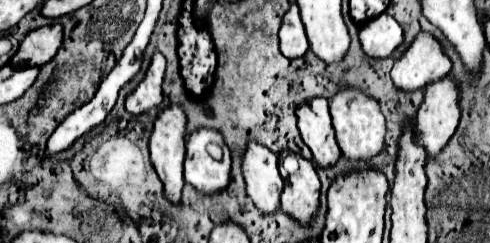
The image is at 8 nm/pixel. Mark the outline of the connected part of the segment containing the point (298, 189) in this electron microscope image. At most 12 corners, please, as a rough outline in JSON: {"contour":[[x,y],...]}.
{"contour":[[294,153],[298,171],[284,179],[282,209],[310,223],[320,205],[314,163]]}

